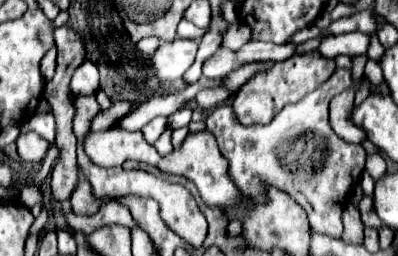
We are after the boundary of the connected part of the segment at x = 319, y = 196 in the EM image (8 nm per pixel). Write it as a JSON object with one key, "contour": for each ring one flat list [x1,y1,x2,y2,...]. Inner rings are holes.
{"contour":[[336,68,336,72,324,84,320,84,314,92,304,96,300,102,284,106,282,112,276,114,276,118,266,126,250,126,250,128,242,126,236,120,236,114,230,108,230,104,218,106,206,120,208,132,216,138,224,158,228,158,228,174,232,182,240,186,240,190,248,190,248,194,252,194,252,190,260,186,260,198,264,198,264,190,268,186,276,186,278,190,284,190,306,210,312,230,320,234,328,234,332,238,342,236,342,210,348,204,350,190,358,184,366,162,366,150,362,146,348,144,342,138,338,138,328,124,328,104,332,96,350,86,352,86,352,72,346,68],[282,154,284,154,284,162,282,162],[296,168,304,168,304,170,296,170],[312,168,314,172,306,172]]}

